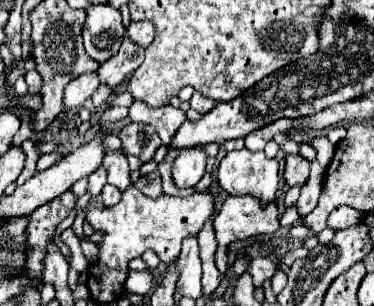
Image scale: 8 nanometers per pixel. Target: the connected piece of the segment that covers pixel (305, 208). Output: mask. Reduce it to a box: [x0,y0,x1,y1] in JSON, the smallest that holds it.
[297,162,323,216]

